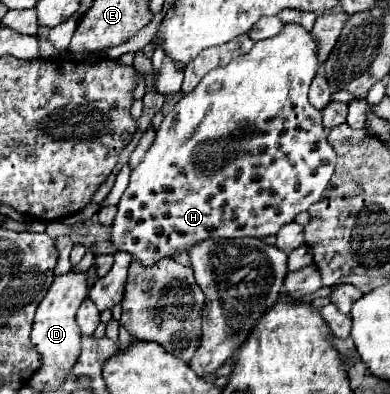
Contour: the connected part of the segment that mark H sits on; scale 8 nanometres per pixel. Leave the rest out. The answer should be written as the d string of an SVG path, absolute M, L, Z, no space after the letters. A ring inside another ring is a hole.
M290 22L290 24L284 24L280 34L276 34L274 38L258 40L250 52L234 58L224 68L212 70L208 76L202 78L202 82L190 94L184 94L178 100L178 104L174 106L174 110L170 114L166 114L162 126L156 132L154 144L146 152L144 160L132 170L130 184L120 198L118 214L116 214L116 220L112 226L112 238L110 238L118 246L118 250L126 250L136 260L140 260L144 266L150 266L152 262L156 262L164 256L170 256L176 250L186 250L188 246L192 246L192 242L198 242L200 238L240 238L240 236L264 238L268 234L276 234L280 230L280 226L292 222L296 214L306 212L314 202L318 202L322 198L322 192L328 186L328 182L334 174L334 166L336 166L336 154L326 140L326 130L322 126L322 114L308 102L308 88L310 88L310 82L314 80L318 68L320 68L320 58L318 58L316 38L302 24ZM218 156L224 158L224 164L220 168L214 168Z

